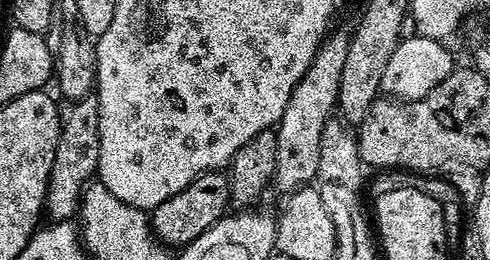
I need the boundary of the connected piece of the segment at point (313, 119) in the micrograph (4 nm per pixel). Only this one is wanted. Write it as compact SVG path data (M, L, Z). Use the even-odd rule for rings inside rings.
M346 29L329 33L320 51L314 56L310 68L306 68L306 76L290 92L290 104L286 104L286 112L282 112L275 127L278 140L278 156L276 157L275 185L281 186L284 192L299 190L313 181L318 172L318 154L322 152L322 130L326 128L328 119L333 117L340 100L340 81L342 68L346 65L346 48L350 34Z

